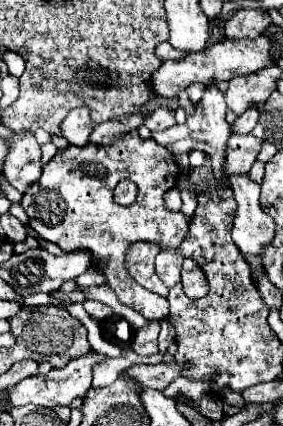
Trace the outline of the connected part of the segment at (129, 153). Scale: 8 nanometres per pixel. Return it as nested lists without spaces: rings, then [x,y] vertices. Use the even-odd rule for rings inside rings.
[[[132,131],[126,135],[124,141],[118,141],[112,147],[98,147],[98,145],[86,145],[86,147],[72,147],[68,145],[66,149],[58,149],[56,155],[42,167],[40,179],[32,185],[30,191],[24,193],[22,197],[22,207],[30,213],[30,225],[38,231],[42,239],[48,239],[56,243],[62,251],[76,251],[76,249],[90,249],[94,251],[94,265],[106,275],[108,285],[114,289],[116,297],[120,303],[136,309],[150,321],[162,321],[166,319],[168,313],[168,299],[162,295],[156,295],[144,287],[140,287],[134,277],[128,273],[124,265],[124,257],[130,249],[132,243],[136,241],[148,241],[148,243],[158,243],[164,245],[164,249],[176,249],[186,233],[188,233],[188,221],[182,213],[170,213],[164,209],[164,199],[162,195],[174,187],[176,175],[178,175],[178,165],[174,171],[174,155],[158,145],[152,137],[142,139],[138,131]],[[134,177],[134,183],[138,185],[138,197],[136,203],[130,207],[122,207],[112,199],[112,191],[118,181]]]

